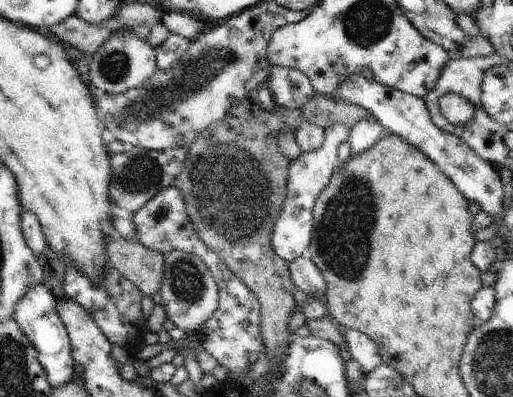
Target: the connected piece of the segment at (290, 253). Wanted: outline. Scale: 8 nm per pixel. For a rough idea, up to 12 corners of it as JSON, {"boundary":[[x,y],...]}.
{"boundary":[[343,122],[324,128],[317,149],[289,162],[273,251],[290,262],[306,254],[315,199],[348,141]]}

